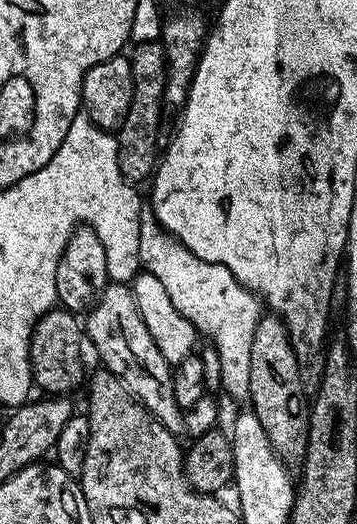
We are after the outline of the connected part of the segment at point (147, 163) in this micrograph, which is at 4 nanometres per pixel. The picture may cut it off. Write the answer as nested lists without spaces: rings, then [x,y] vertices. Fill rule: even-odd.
[[[158,41],[153,43],[139,43],[133,48],[133,50],[135,51],[132,53],[129,52],[128,58],[130,60],[130,68],[132,69],[132,89],[134,90],[134,96],[132,97],[132,101],[128,105],[128,113],[124,117],[124,121],[122,122],[121,127],[117,128],[116,138],[118,140],[118,165],[120,167],[120,173],[127,181],[132,184],[138,185],[141,184],[141,179],[149,180],[151,176],[153,176],[154,168],[160,158],[160,143],[158,147],[158,118],[161,117],[162,111],[164,112],[162,94],[164,93],[164,89],[166,88],[166,54],[164,53],[161,42]]]

